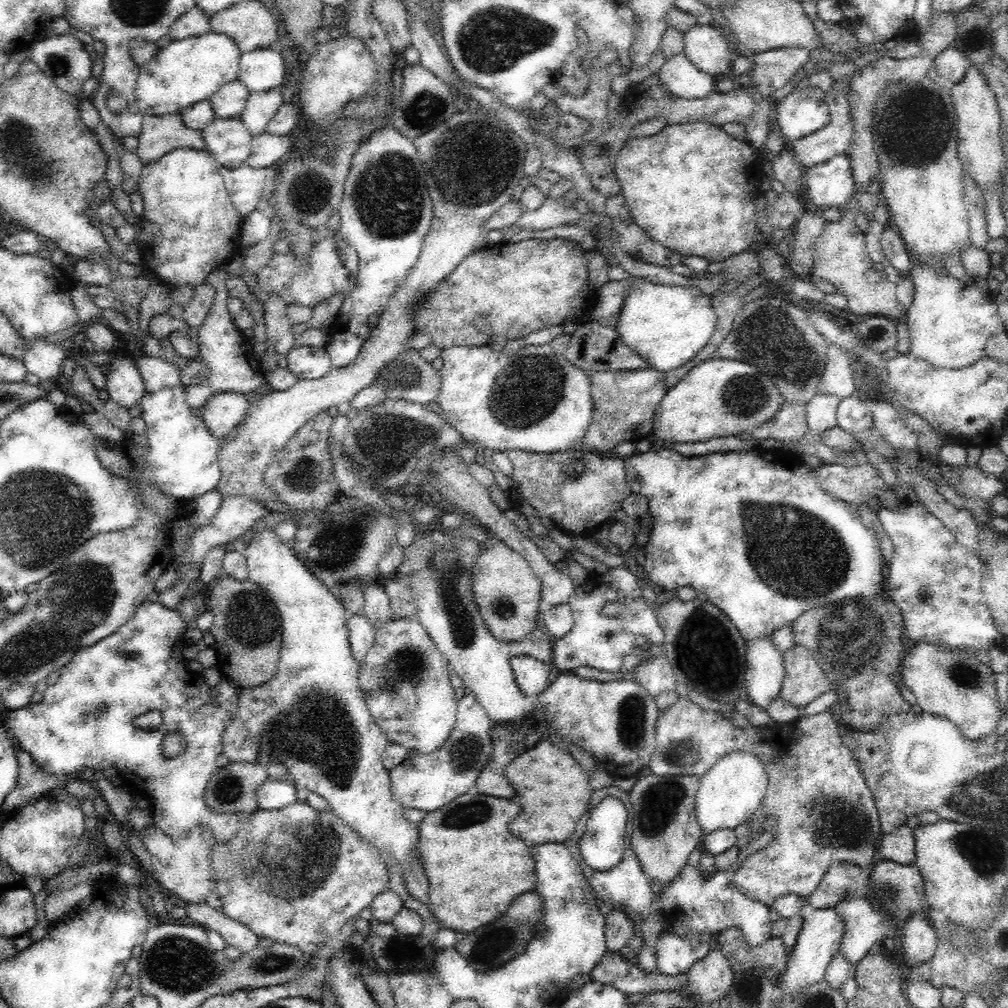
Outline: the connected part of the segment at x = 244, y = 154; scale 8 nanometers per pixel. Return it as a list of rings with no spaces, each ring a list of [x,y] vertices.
[[[240,117],[215,118],[201,133],[205,143],[203,150],[216,159],[218,166],[238,168],[248,161],[253,136]]]

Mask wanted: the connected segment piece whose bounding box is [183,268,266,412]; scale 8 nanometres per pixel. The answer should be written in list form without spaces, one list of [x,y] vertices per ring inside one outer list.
[[[215,268],[205,280],[205,283],[215,290],[215,295],[211,304],[212,308],[210,308],[210,312],[206,315],[198,331],[197,339],[200,344],[200,352],[197,358],[208,367],[208,376],[199,384],[183,388],[186,403],[196,412],[218,392],[234,392],[235,394],[245,395],[248,392],[260,391],[266,384],[261,359],[256,355],[249,337],[242,334],[242,331],[234,325],[232,316],[230,316],[227,307],[228,290],[230,288],[226,287],[227,280],[230,281],[231,278],[224,268]]]

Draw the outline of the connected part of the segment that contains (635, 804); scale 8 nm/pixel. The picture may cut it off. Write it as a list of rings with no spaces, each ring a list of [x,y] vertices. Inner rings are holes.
[[[654,773],[644,776],[639,774],[630,793],[632,807],[627,822],[628,844],[633,848],[636,859],[644,875],[648,876],[652,883],[652,891],[660,896],[666,892],[676,876],[681,875],[684,868],[688,866],[688,859],[702,840],[702,829],[699,828],[696,819],[695,794],[700,786],[701,778],[694,775],[678,775],[664,778]]]

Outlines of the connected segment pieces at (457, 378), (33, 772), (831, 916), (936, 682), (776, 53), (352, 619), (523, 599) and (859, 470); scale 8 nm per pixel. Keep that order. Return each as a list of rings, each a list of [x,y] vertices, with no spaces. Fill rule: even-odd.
[[[550,344],[544,346],[525,345],[524,349],[514,356],[506,356],[506,354],[497,352],[497,350],[492,350],[488,345],[472,348],[456,346],[442,351],[440,357],[444,361],[444,366],[439,371],[441,388],[436,402],[440,406],[440,409],[442,409],[442,416],[445,420],[460,432],[466,442],[470,442],[470,444],[480,442],[480,444],[494,450],[494,452],[521,450],[538,454],[564,452],[564,450],[570,450],[580,446],[584,434],[586,434],[589,425],[592,423],[594,403],[592,403],[590,378],[580,368],[574,367],[564,355],[556,354]]]
[[[33,760],[30,762],[18,762],[18,774],[16,786],[6,795],[1,804],[1,812],[15,811],[19,806],[28,804],[33,798],[44,796],[50,790],[60,786],[60,777],[46,774],[36,766]]]
[[[807,905],[801,915],[804,917],[803,927],[777,984],[783,994],[792,994],[808,984],[816,984],[825,980],[825,969],[830,965],[832,957],[839,951],[845,931],[843,916],[836,911],[836,908],[816,909]]]
[[[918,641],[907,648],[899,674],[923,712],[950,720],[964,736],[978,740],[994,732],[1001,717],[996,674],[987,660],[984,654],[971,650]]]
[[[800,47],[777,48],[754,54],[752,82],[757,97],[767,97],[786,82],[808,62],[808,49]]]
[[[354,614],[347,615],[347,628],[352,656],[360,663],[374,644],[380,626],[368,620],[363,614]]]
[[[498,538],[480,545],[472,572],[472,594],[491,634],[505,642],[524,639],[537,626],[542,610],[541,582],[524,557]]]
[[[823,463],[814,471],[823,490],[856,507],[866,504],[871,497],[877,498],[886,488],[881,473],[870,463],[855,467]]]

